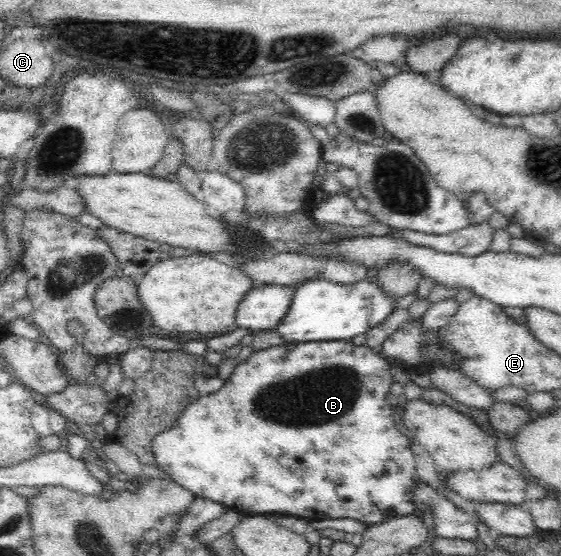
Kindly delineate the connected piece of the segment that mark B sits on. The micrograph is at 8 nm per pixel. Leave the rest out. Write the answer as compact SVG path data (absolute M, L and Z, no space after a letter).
M351 341L284 343L253 352L247 360L234 368L220 390L200 396L195 402L188 404L174 427L155 436L151 446L156 465L168 474L169 479L195 493L197 497L220 502L227 509L247 514L272 517L289 514L309 522L324 518L353 518L367 525L374 525L397 515L405 516L418 512L417 506L407 498L416 479L415 455L409 448L408 438L395 427L395 420L391 415L393 410L390 388L395 382L391 369L392 366L381 353L375 352L367 345L355 346Z

